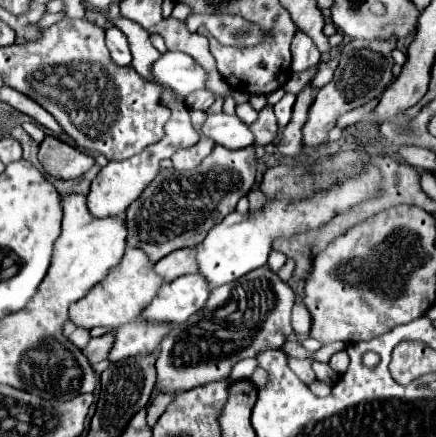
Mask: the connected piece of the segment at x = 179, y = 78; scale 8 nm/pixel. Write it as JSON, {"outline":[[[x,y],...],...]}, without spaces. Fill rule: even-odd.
{"outline":[[[177,51],[163,53],[151,65],[151,75],[157,83],[169,85],[173,91],[181,93],[183,97],[187,97],[197,89],[205,89],[203,69],[199,69],[199,65],[195,65],[195,61],[185,53],[177,53]]]}

